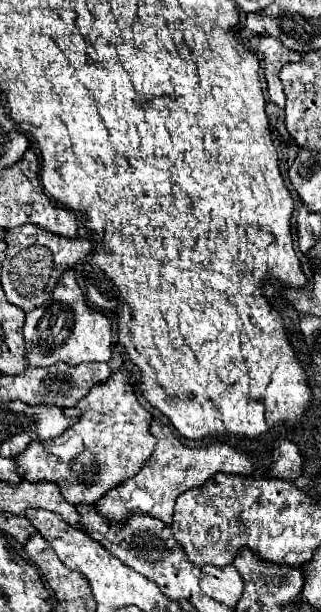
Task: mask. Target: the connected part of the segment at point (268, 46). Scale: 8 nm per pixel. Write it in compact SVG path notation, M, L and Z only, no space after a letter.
M263 35L255 37L251 47L261 59L261 65L263 65L263 71L265 71L269 99L277 107L285 107L285 95L283 95L283 85L279 83L279 71L289 61L299 61L301 53L283 47L283 43L279 43L279 39L275 39L275 37L263 37Z

